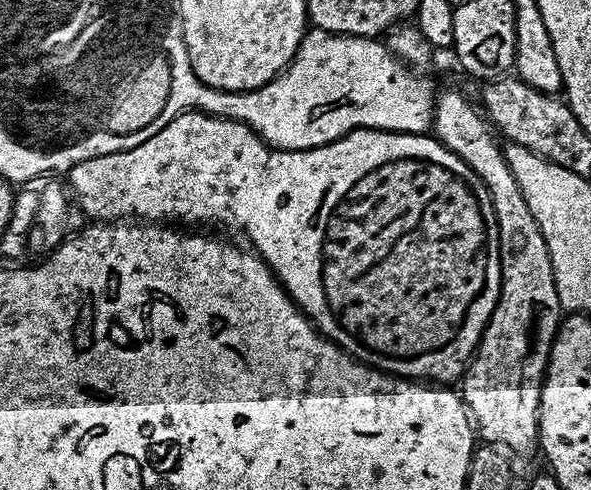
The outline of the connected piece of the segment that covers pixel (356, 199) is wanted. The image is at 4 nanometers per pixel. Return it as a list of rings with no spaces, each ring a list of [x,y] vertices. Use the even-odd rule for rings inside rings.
[[[192,110],[192,111],[189,111],[189,112],[183,112],[183,113],[181,113],[181,114],[180,114],[180,115],[179,115],[179,116],[178,116],[178,117],[177,117],[177,118],[173,118],[173,122],[169,122],[169,123],[168,123],[168,124],[167,124],[167,125],[166,125],[166,126],[165,126],[165,130],[157,130],[157,134],[153,134],[153,138],[145,138],[145,142],[141,142],[141,146],[133,146],[133,147],[132,147],[132,148],[130,148],[130,149],[129,149],[129,150],[125,150],[125,151],[124,151],[124,152],[118,152],[118,153],[117,153],[117,154],[105,154],[105,155],[104,155],[104,156],[98,156],[98,157],[97,157],[97,158],[89,158],[89,159],[88,159],[88,160],[86,160],[86,161],[85,161],[85,162],[81,162],[81,163],[80,163],[80,164],[74,164],[74,165],[73,165],[73,167],[72,167],[72,168],[71,168],[71,169],[69,169],[69,177],[70,177],[70,176],[71,176],[71,184],[70,184],[70,183],[69,183],[69,188],[70,188],[70,191],[71,191],[71,192],[72,192],[72,193],[73,193],[73,196],[74,196],[74,199],[75,199],[75,200],[76,200],[76,201],[77,201],[77,204],[78,204],[78,200],[77,200],[77,199],[79,199],[79,204],[80,204],[80,206],[81,206],[81,207],[83,207],[83,208],[84,208],[84,210],[85,210],[85,211],[87,211],[87,212],[88,212],[88,214],[89,214],[89,215],[91,215],[91,216],[92,216],[92,217],[91,217],[91,218],[90,218],[90,219],[91,219],[91,220],[92,220],[92,221],[95,221],[95,222],[119,222],[119,221],[122,221],[122,220],[123,220],[123,219],[124,219],[124,218],[134,218],[134,219],[135,219],[135,220],[136,220],[136,221],[139,221],[139,222],[166,222],[166,223],[167,223],[167,224],[168,224],[168,225],[171,225],[171,226],[191,226],[191,225],[187,225],[187,224],[224,224],[224,226],[225,226],[225,227],[227,227],[227,228],[236,228],[236,230],[237,230],[237,231],[239,231],[239,232],[244,232],[244,234],[245,234],[245,235],[247,235],[247,236],[248,236],[248,238],[249,238],[249,239],[251,239],[251,244],[252,244],[252,245],[251,245],[251,244],[250,244],[250,247],[251,247],[251,248],[252,248],[252,249],[254,249],[254,251],[255,251],[255,252],[256,252],[256,253],[258,253],[258,255],[260,255],[260,256],[262,256],[262,257],[263,257],[263,261],[265,261],[265,263],[267,263],[267,266],[268,266],[268,268],[270,268],[270,269],[271,269],[271,271],[272,271],[272,272],[274,272],[274,274],[275,274],[275,279],[276,279],[276,280],[278,280],[278,281],[279,281],[279,283],[280,283],[280,284],[282,284],[282,285],[283,285],[283,291],[284,291],[284,292],[286,292],[286,293],[287,293],[287,295],[288,295],[288,296],[290,296],[290,298],[291,298],[291,300],[292,300],[292,301],[293,301],[293,303],[295,303],[295,305],[296,305],[296,306],[298,306],[298,308],[299,308],[299,310],[300,310],[300,312],[302,312],[302,313],[303,313],[303,315],[304,315],[304,316],[306,316],[306,317],[307,317],[307,319],[308,319],[308,320],[310,320],[310,321],[312,321],[312,322],[313,322],[313,323],[314,323],[314,325],[315,325],[315,327],[316,327],[316,329],[318,329],[318,331],[319,331],[319,332],[320,332],[320,333],[322,333],[322,335],[324,335],[324,336],[326,336],[326,337],[327,337],[327,339],[329,339],[329,340],[331,340],[331,341],[332,341],[332,342],[333,342],[333,343],[334,343],[334,344],[335,344],[335,345],[337,345],[337,346],[338,346],[338,348],[341,348],[341,349],[343,349],[343,351],[344,351],[344,352],[346,352],[346,353],[347,353],[347,355],[349,355],[349,356],[352,356],[352,358],[353,358],[353,359],[354,359],[354,360],[359,360],[359,361],[360,361],[360,362],[362,362],[362,363],[363,363],[363,364],[368,364],[368,365],[369,365],[369,366],[370,366],[370,368],[376,368],[376,370],[378,370],[378,372],[386,372],[386,373],[388,373],[388,374],[390,374],[390,375],[392,375],[392,376],[394,376],[394,377],[396,377],[396,378],[406,378],[406,379],[409,379],[409,380],[414,380],[414,381],[416,381],[416,382],[434,382],[434,383],[435,383],[435,384],[436,384],[436,385],[439,385],[439,386],[447,386],[447,385],[450,385],[450,384],[451,384],[451,383],[452,383],[452,382],[451,382],[451,381],[450,381],[450,380],[455,380],[455,381],[458,381],[458,380],[459,380],[459,379],[460,379],[460,377],[462,377],[462,375],[463,375],[463,373],[464,373],[464,371],[465,371],[465,365],[466,365],[466,364],[467,364],[467,363],[468,363],[468,361],[470,361],[470,359],[471,359],[471,357],[472,357],[472,356],[474,356],[474,354],[475,354],[475,347],[476,347],[476,346],[478,346],[478,345],[479,345],[479,339],[480,339],[480,338],[481,338],[481,334],[482,334],[482,333],[483,333],[483,331],[484,331],[484,330],[485,330],[485,326],[486,326],[486,325],[487,325],[487,323],[488,323],[488,322],[489,322],[489,318],[490,318],[490,317],[491,317],[491,315],[492,315],[492,314],[493,314],[493,310],[494,310],[494,309],[495,309],[495,307],[496,307],[496,306],[497,306],[497,298],[498,298],[498,297],[499,297],[499,287],[500,287],[500,286],[501,286],[501,262],[500,262],[500,261],[499,261],[499,239],[498,239],[498,238],[497,238],[497,218],[496,218],[496,217],[495,217],[495,211],[494,211],[494,210],[493,210],[493,202],[492,202],[492,201],[491,201],[491,195],[490,195],[490,194],[489,194],[489,190],[488,190],[488,189],[487,189],[487,187],[486,187],[486,186],[485,186],[485,182],[481,182],[481,178],[477,178],[477,174],[473,174],[473,170],[472,170],[472,169],[471,169],[471,168],[470,168],[470,167],[469,167],[469,165],[467,165],[467,164],[466,164],[466,163],[465,163],[465,161],[464,161],[464,160],[462,160],[462,159],[461,159],[461,158],[457,158],[457,154],[453,154],[453,153],[452,153],[452,152],[451,152],[451,151],[449,151],[449,149],[447,149],[447,148],[446,148],[446,147],[445,147],[445,146],[444,146],[444,144],[443,144],[443,143],[442,143],[442,142],[440,142],[440,141],[439,141],[439,140],[437,140],[437,139],[435,139],[435,137],[434,137],[434,135],[431,135],[431,134],[416,134],[416,133],[414,133],[414,132],[382,132],[382,130],[380,130],[380,129],[379,129],[379,128],[354,128],[354,130],[352,130],[352,131],[351,131],[351,132],[350,132],[350,133],[349,133],[349,134],[345,134],[345,135],[344,135],[344,136],[343,136],[343,137],[341,137],[341,138],[340,138],[340,139],[339,139],[339,140],[334,140],[334,141],[333,141],[333,142],[329,142],[329,143],[328,143],[328,144],[326,144],[326,145],[325,145],[325,146],[317,146],[317,147],[316,147],[316,148],[306,148],[306,150],[297,150],[297,151],[296,151],[296,152],[284,152],[284,151],[282,151],[282,150],[276,150],[276,149],[274,149],[274,148],[272,148],[272,147],[271,147],[271,145],[269,145],[269,144],[267,144],[267,143],[265,143],[265,142],[264,142],[264,141],[263,141],[263,139],[261,139],[261,138],[260,138],[260,137],[259,137],[259,136],[258,136],[258,135],[257,135],[257,133],[256,133],[256,132],[254,132],[254,130],[253,130],[253,129],[251,129],[251,128],[250,128],[250,127],[249,127],[249,126],[245,126],[245,125],[244,125],[244,124],[242,124],[242,123],[241,123],[241,122],[237,122],[237,121],[236,121],[236,120],[226,120],[226,119],[225,119],[225,118],[221,118],[221,117],[220,117],[220,116],[210,116],[210,115],[209,115],[209,114],[208,114],[208,112],[196,112],[196,111],[194,111],[194,110]],[[383,232],[387,232],[387,238],[381,238],[381,234],[383,234]],[[375,238],[379,238],[379,246],[386,246],[386,248],[385,248],[385,250],[387,250],[387,253],[385,253],[385,254],[384,254],[384,256],[383,256],[383,253],[382,253],[382,255],[380,255],[380,256],[379,256],[379,257],[378,257],[378,259],[376,259],[376,261],[375,261],[375,265],[374,265],[374,266],[365,266],[365,270],[363,270],[363,272],[362,272],[362,273],[361,273],[361,274],[357,274],[357,275],[356,275],[356,276],[352,276],[352,275],[351,275],[351,252],[359,252],[359,250],[363,250],[363,248],[365,248],[365,246],[367,246],[367,244],[369,244],[369,242],[374,242],[374,243],[375,243]]]

